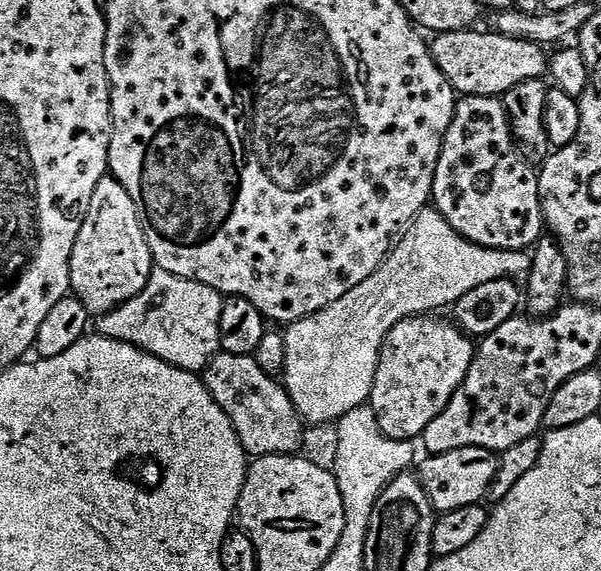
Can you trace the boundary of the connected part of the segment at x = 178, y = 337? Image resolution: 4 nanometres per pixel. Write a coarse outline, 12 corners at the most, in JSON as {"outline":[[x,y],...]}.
{"outline":[[162,273],[128,341],[197,374],[222,353],[226,299]]}

